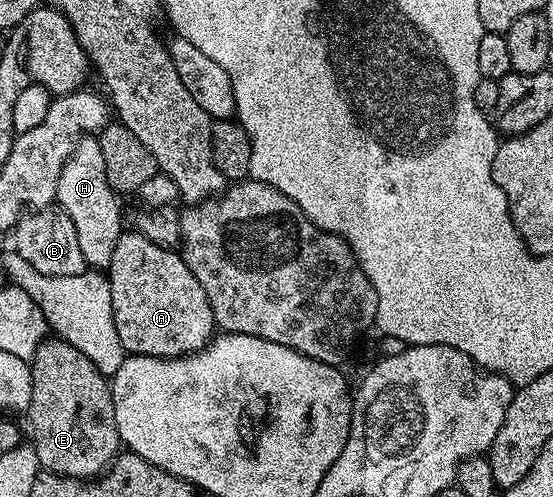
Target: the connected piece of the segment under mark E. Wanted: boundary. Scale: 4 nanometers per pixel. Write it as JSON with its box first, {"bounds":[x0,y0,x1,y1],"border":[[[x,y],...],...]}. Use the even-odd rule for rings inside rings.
{"bounds":[27,338,123,480],"border":[[[46,338],[38,346],[36,352],[31,357],[31,367],[33,369],[33,389],[31,390],[31,402],[29,403],[29,411],[27,413],[27,419],[29,419],[29,428],[33,431],[33,437],[31,437],[31,443],[35,454],[39,458],[42,469],[47,472],[53,472],[57,476],[70,476],[76,480],[88,480],[90,478],[96,478],[117,459],[119,453],[122,451],[123,445],[121,442],[121,432],[115,426],[115,410],[113,409],[113,390],[110,381],[107,377],[99,371],[89,361],[83,353],[75,348],[73,345],[69,345],[63,339],[60,338]]]}

